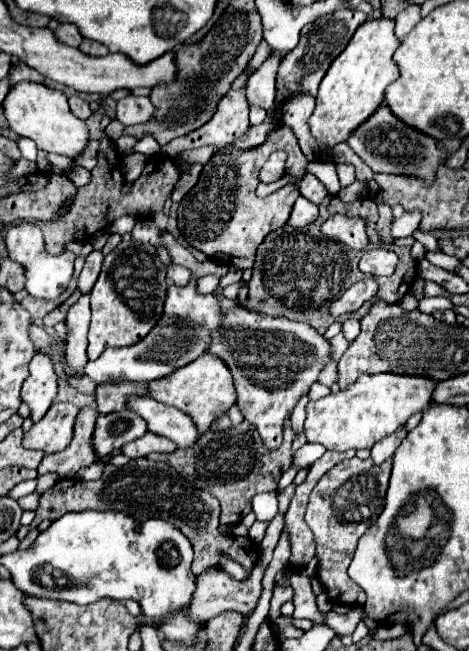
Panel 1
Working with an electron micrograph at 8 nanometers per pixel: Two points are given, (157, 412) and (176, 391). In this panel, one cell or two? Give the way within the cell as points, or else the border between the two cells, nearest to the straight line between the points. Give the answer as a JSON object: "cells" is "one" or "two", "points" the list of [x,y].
{"cells":"two","points":[[147,395],[158,402],[162,402],[162,404],[173,406],[188,414],[194,421],[199,435]]}

